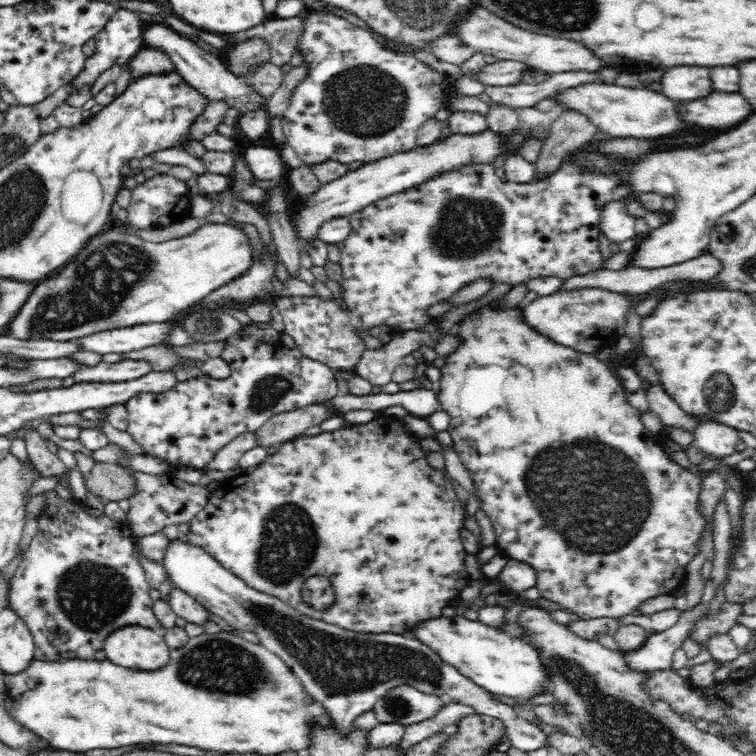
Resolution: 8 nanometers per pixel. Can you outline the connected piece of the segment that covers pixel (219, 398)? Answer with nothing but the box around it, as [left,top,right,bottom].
[125,332,340,471]

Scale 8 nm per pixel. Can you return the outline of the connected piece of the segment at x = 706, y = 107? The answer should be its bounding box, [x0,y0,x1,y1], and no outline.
[680,92,754,128]

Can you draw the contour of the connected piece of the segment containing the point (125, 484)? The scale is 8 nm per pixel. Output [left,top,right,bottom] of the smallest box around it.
[85,462,138,502]

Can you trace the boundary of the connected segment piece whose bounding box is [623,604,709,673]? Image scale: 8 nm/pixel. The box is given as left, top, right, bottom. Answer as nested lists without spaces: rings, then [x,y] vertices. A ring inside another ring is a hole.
[[[698,604],[692,612],[685,610],[676,626],[658,633],[652,632],[641,648],[624,652],[626,667],[632,671],[647,673],[672,670],[674,652],[689,638],[688,629],[708,612],[708,605]]]

